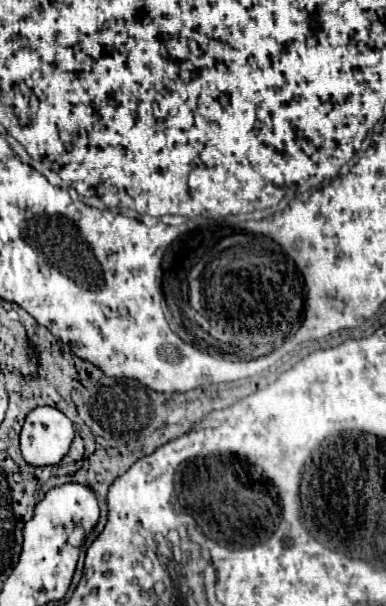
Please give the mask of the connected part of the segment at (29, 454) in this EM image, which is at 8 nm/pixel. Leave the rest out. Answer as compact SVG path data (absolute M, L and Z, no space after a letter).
M52 406L34 408L20 432L20 450L28 464L58 464L74 440L72 422Z

